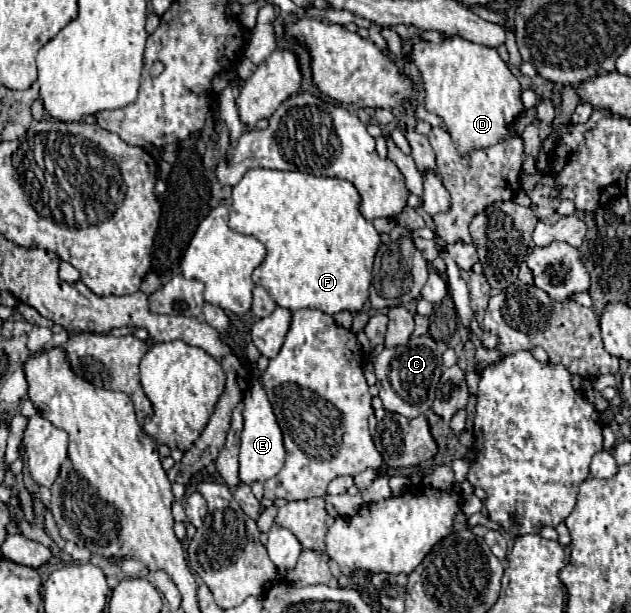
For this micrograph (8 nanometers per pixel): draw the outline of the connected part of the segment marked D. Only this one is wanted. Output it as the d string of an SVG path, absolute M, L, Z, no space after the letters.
M451 36L441 44L421 40L413 44L413 62L423 78L425 108L443 120L461 156L515 136L509 126L525 110L521 86L495 48L463 40L461 36Z

